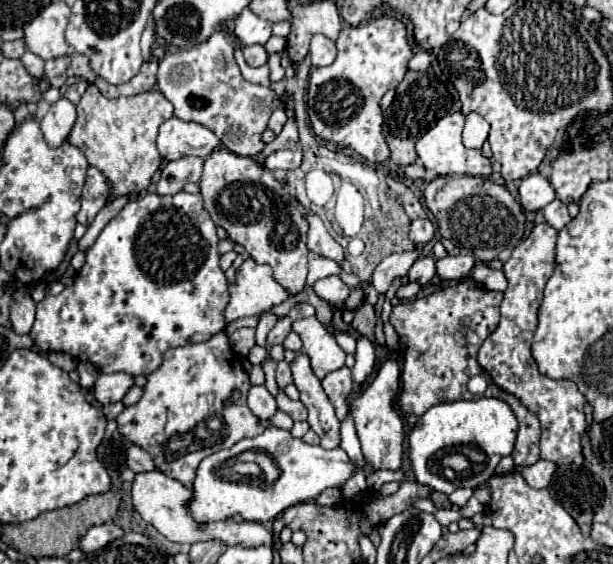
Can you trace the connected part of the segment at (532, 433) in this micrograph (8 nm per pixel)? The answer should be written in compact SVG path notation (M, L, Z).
M490 383L490 387L486 389L486 393L480 395L480 397L504 399L504 401L512 407L512 411L514 411L514 415L516 415L516 419L518 419L518 423L520 423L518 437L516 437L516 447L514 447L514 451L512 451L512 459L514 459L514 463L516 463L518 467L530 467L532 463L536 463L536 461L540 459L540 451L538 451L540 423L538 423L536 415L530 413L526 407L522 407L516 397L512 397L512 395L508 395L508 393L502 393L502 391L500 391L496 385L492 385L492 383Z

